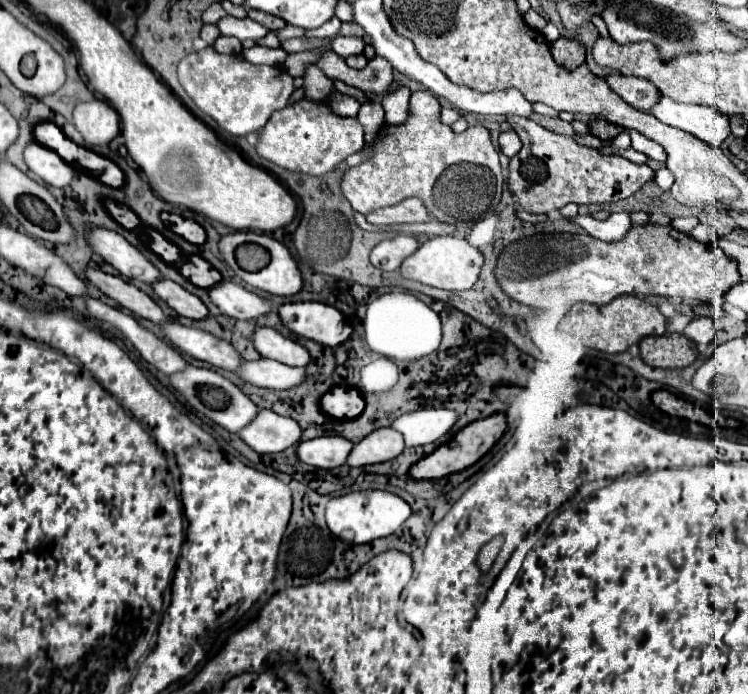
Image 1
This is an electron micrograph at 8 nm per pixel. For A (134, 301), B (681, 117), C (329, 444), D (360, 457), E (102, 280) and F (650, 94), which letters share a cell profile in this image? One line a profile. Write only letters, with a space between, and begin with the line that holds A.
A E
B
C
D
F

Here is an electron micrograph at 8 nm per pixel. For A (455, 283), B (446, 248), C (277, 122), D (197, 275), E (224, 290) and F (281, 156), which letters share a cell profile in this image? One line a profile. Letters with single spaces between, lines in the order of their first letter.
A B
C F
D
E

